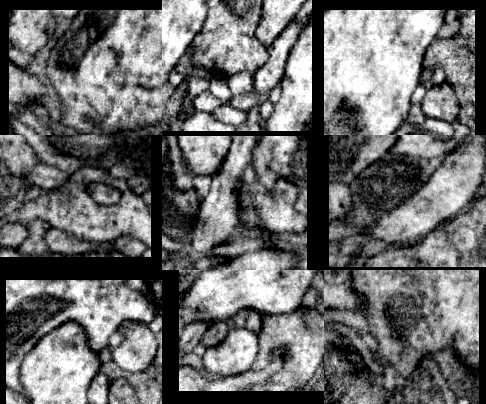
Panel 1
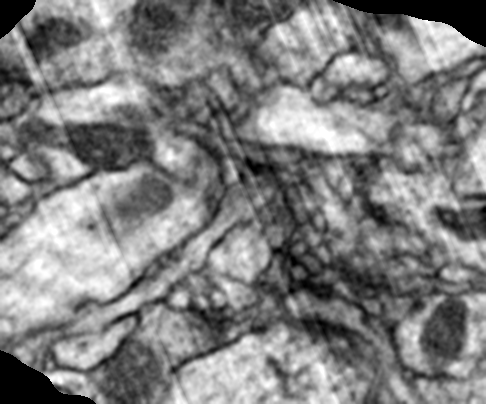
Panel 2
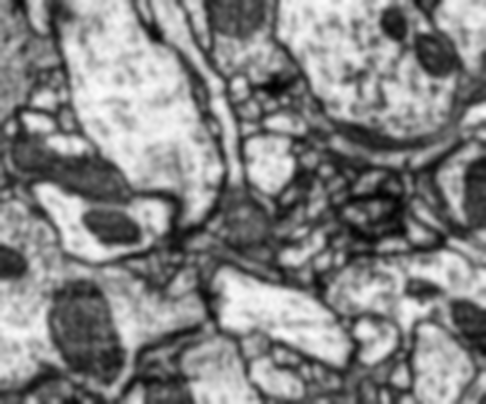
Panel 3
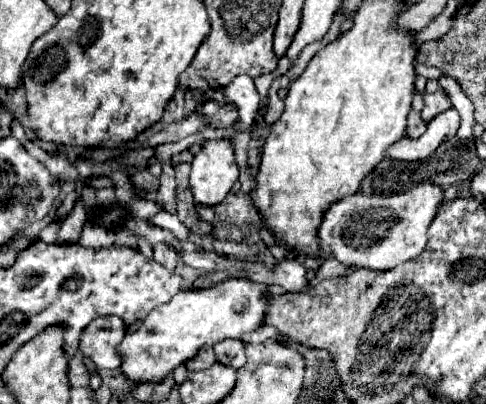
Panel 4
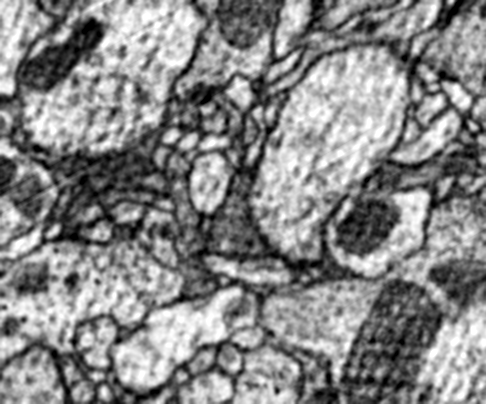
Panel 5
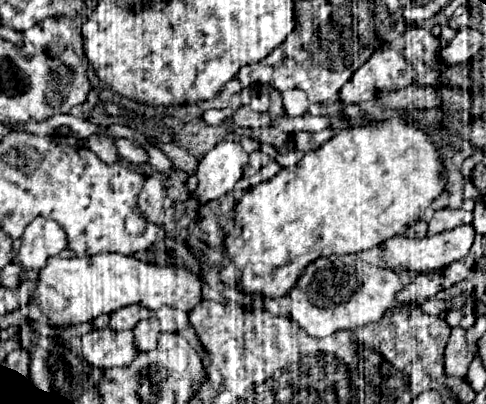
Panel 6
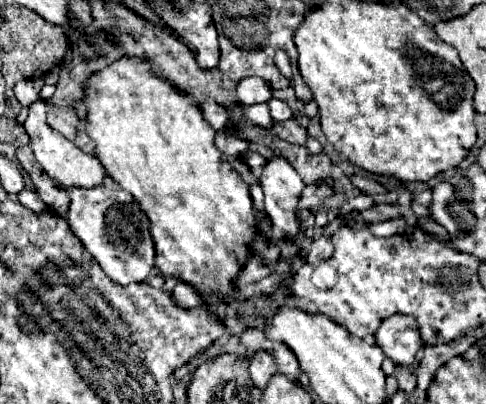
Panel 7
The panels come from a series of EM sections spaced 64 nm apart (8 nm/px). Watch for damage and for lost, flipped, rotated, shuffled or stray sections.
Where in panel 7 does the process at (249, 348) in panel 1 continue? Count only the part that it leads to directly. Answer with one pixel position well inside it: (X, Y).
(283, 402)

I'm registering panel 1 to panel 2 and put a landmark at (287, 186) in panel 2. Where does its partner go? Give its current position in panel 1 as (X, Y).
(196, 239)

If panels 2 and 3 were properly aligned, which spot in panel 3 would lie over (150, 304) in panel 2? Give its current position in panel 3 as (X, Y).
(213, 67)

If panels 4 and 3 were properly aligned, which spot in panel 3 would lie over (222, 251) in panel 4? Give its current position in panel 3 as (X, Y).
(263, 251)

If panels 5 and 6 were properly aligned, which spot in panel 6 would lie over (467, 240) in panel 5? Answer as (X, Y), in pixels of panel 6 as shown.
(416, 350)

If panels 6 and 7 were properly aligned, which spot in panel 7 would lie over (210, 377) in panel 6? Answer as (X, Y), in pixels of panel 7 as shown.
(181, 369)

